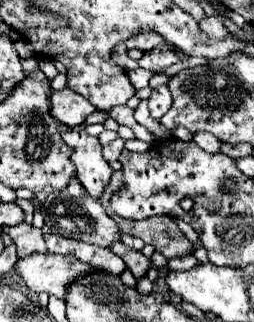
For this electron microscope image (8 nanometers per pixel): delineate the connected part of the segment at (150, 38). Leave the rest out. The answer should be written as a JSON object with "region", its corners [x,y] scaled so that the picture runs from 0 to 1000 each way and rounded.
{"region":[[[543,96],[535,109],[520,109],[504,127],[496,127],[496,146],[504,152],[559,152],[559,158],[583,158],[583,152],[606,152],[622,140],[646,134],[646,115],[614,96]]]}

